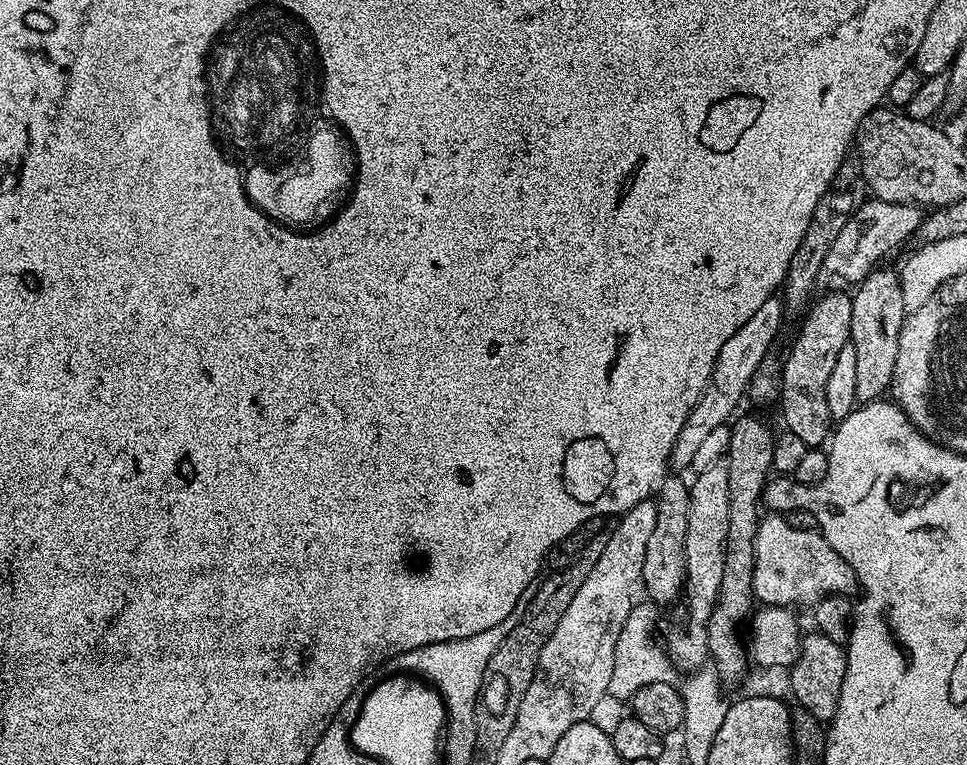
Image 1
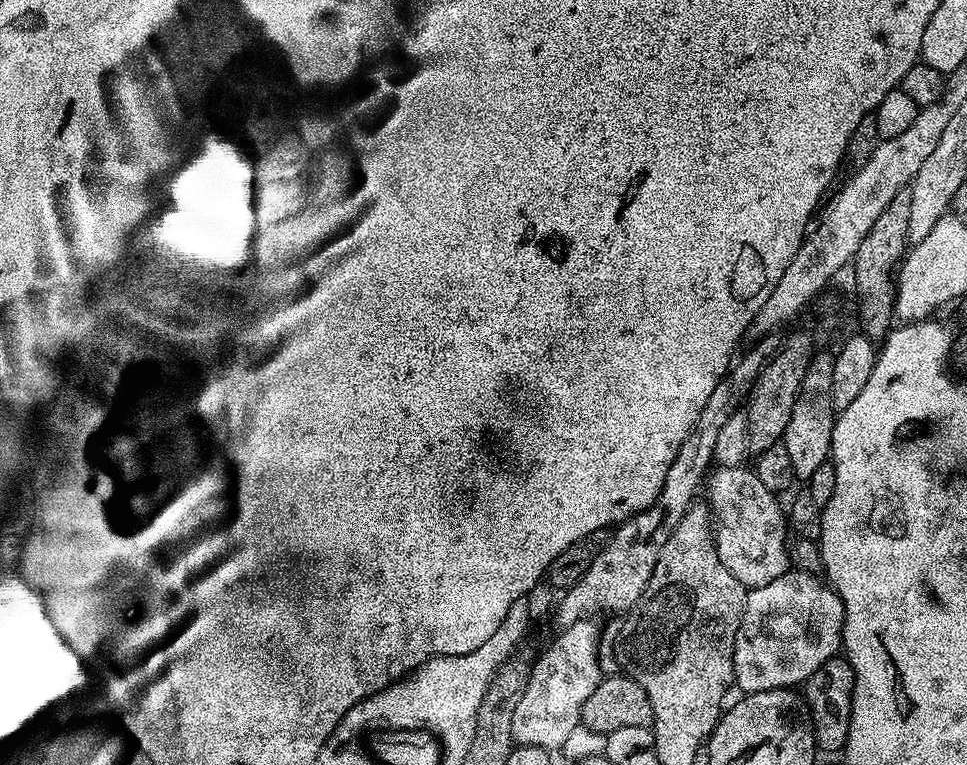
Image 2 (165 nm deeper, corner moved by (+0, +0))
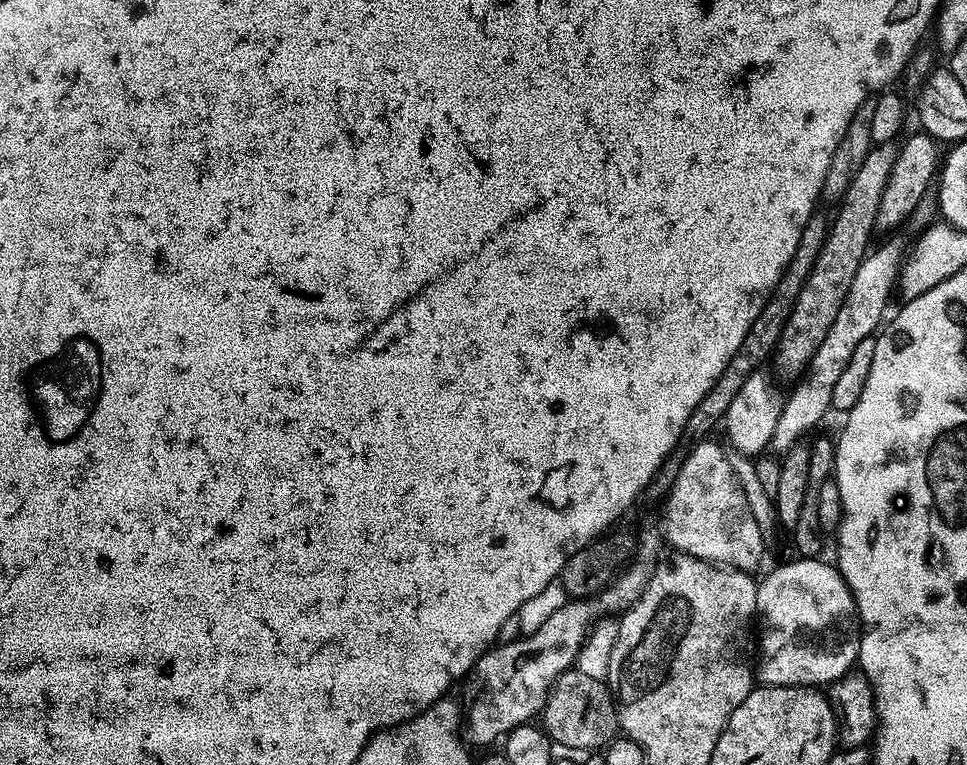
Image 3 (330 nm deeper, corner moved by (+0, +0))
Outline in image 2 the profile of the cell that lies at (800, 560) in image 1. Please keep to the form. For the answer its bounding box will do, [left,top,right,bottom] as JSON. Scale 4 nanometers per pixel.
[706,467,790,590]

